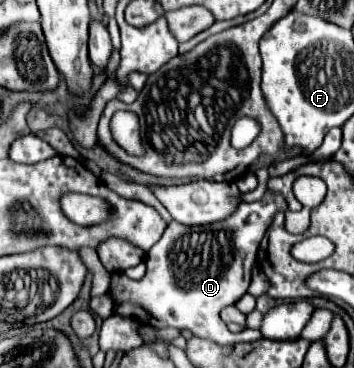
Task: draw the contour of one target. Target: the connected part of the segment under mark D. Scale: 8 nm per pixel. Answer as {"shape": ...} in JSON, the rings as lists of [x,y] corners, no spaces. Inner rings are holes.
{"shape":[[[267,190],[261,200],[239,204],[231,216],[213,224],[185,226],[173,220],[157,246],[149,250],[145,258],[147,274],[141,280],[129,280],[125,274],[113,274],[111,294],[115,298],[115,312],[133,316],[149,326],[175,326],[177,330],[189,330],[195,336],[211,338],[217,344],[259,340],[262,334],[257,329],[229,332],[225,322],[221,322],[219,312],[247,292],[259,242],[273,222],[273,216],[287,209],[287,203],[279,192]]]}

